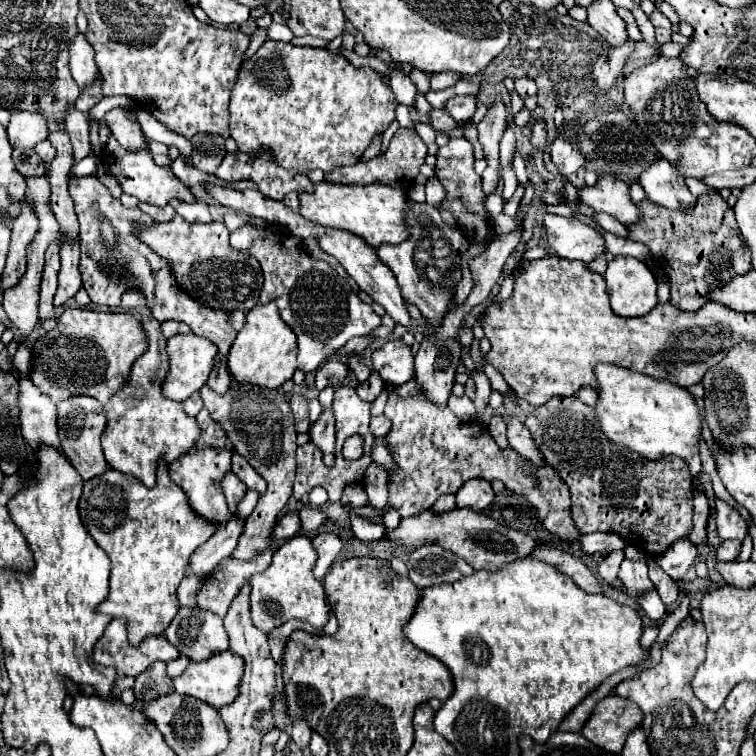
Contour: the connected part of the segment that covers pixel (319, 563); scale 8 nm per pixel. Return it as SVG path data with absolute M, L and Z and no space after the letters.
M320 532L312 538L312 542L314 542L314 548L318 552L318 560L316 560L316 566L314 566L314 576L322 582L326 572L330 570L332 562L336 560L340 548L342 548L342 540L334 532Z

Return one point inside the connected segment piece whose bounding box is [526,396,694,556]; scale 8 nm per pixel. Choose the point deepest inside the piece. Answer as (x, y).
(648, 503)

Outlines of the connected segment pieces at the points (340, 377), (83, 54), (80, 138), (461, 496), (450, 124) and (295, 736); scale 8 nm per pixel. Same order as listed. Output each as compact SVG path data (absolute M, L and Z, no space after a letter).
M328 360L324 362L318 372L316 372L316 388L318 390L324 390L326 386L332 386L332 388L340 388L348 376L348 366L340 360Z
M76 34L70 42L68 42L68 54L70 54L70 72L72 78L76 80L76 84L80 88L88 86L96 74L98 68L94 64L94 50L88 44L84 34Z
M68 106L64 116L64 126L70 134L74 146L74 160L82 160L90 154L90 136L88 136L88 120L84 112L78 112L74 106Z
M472 478L462 484L462 488L456 492L456 506L458 508L472 508L476 512L484 512L492 500L494 500L494 490L488 480L482 478Z
M430 110L428 114L428 122L434 130L438 132L446 132L446 134L452 134L452 130L456 128L456 122L442 110Z
M294 720L294 726L292 726L292 740L296 742L298 750L308 748L308 744L310 744L310 734L312 734L312 730L308 728L308 724L304 724L302 720Z

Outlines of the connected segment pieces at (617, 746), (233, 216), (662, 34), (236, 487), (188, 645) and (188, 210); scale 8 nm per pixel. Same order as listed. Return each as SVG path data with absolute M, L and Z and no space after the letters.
M606 696L602 698L586 724L582 726L582 736L588 736L596 746L620 754L628 732L642 724L642 712L630 700L620 696Z
M226 210L226 214L224 214L224 224L226 224L226 228L228 228L230 232L234 232L234 230L242 228L246 222L248 222L248 216L246 216L244 212Z
M654 10L654 12L650 14L650 22L654 24L654 30L656 30L656 42L658 42L658 44L670 42L670 34L672 34L672 24L670 24L670 20L668 20L664 14L660 14L658 10Z
M226 472L224 478L222 478L222 490L224 490L224 494L226 494L228 508L230 508L232 512L236 512L236 504L240 502L240 498L242 498L242 494L244 494L244 490L246 490L244 482L242 482L240 478L236 478L232 472Z
M180 608L164 630L164 636L192 662L206 660L228 648L228 634L224 632L222 618L200 608Z
M170 200L170 206L180 214L186 222L212 222L212 216L208 212L208 206L204 202L186 204L182 200Z

